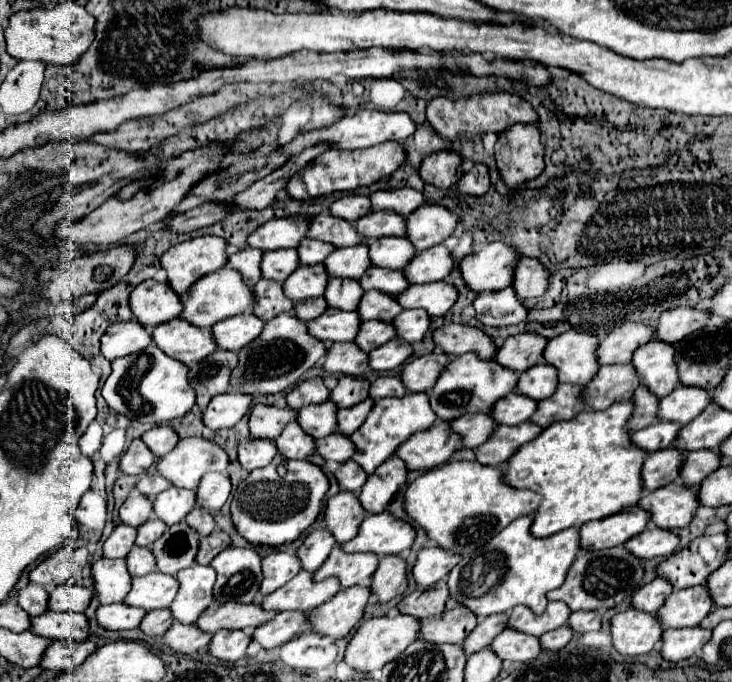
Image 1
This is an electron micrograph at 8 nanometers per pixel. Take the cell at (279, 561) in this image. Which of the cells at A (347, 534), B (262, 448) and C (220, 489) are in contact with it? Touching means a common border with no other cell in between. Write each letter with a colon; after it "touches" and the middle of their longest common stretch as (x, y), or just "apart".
A: apart
B: apart
C: apart

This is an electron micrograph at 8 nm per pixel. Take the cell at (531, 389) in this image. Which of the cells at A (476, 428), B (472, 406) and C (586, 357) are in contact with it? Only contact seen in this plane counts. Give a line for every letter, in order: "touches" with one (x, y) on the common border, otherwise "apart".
A: apart
B: touches (517, 382)
C: touches (556, 369)

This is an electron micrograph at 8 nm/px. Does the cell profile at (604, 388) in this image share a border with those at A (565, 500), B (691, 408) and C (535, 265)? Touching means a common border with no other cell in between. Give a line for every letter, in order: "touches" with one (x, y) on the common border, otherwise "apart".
A: touches (609, 406)
B: apart
C: apart

